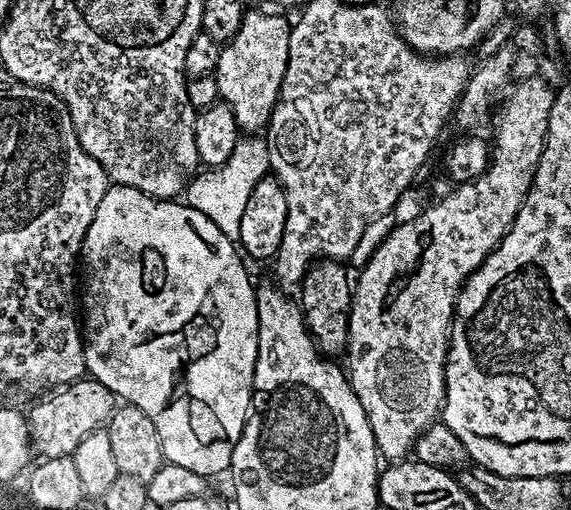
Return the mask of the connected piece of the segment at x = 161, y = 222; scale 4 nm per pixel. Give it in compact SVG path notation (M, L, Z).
M123 184L107 187L104 198L100 198L100 206L96 206L92 226L88 226L80 253L80 268L81 271L82 268L86 271L87 276L86 285L83 288L81 285L80 288L86 372L102 383L119 401L135 404L137 408L144 410L144 414L148 414L148 418L152 418L152 426L156 426L156 434L160 434L163 457L169 463L184 466L202 477L211 478L217 472L225 473L229 469L232 450L244 430L244 422L250 409L250 391L258 345L258 302L255 285L250 285L250 276L242 265L243 257L235 241L222 234L220 227L200 210L190 208L185 202L174 203L178 202L173 199L155 200L153 196Z

